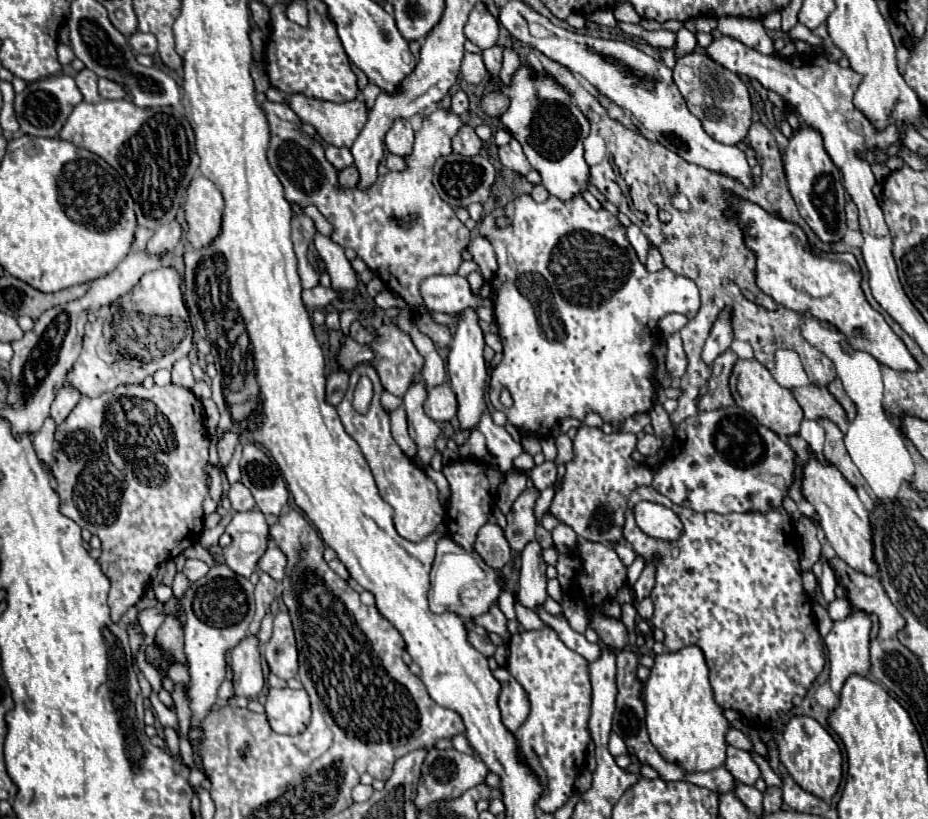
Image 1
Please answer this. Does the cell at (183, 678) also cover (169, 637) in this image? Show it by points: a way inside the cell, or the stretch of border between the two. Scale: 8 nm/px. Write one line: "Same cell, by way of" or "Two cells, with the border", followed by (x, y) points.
Two cells, with the border (168, 677), (167, 668), (169, 668), (169, 666), (179, 663), (183, 664), (183, 666), (188, 667)

